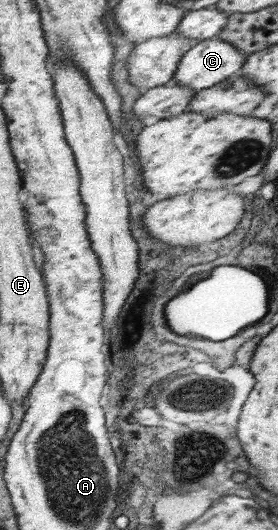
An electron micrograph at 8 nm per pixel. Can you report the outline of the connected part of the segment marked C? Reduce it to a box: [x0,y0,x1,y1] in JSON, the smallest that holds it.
[173,37,248,92]

